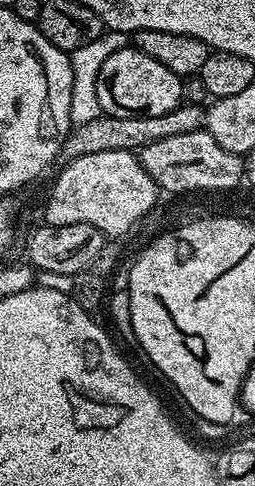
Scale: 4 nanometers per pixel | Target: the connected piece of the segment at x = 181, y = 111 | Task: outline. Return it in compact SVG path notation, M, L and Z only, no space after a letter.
M182 104L163 116L111 116L105 114L91 120L91 124L73 126L63 146L69 158L91 156L91 152L123 152L124 150L139 152L149 142L163 140L167 136L179 136L183 132L195 132L202 129L202 126L203 110L200 105Z

